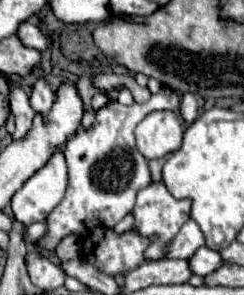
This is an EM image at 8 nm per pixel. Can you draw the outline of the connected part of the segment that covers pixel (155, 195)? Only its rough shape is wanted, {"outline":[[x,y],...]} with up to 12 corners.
{"outline":[[164,182],[138,190],[130,230],[150,238],[144,260],[164,260],[190,218],[190,198]]}

